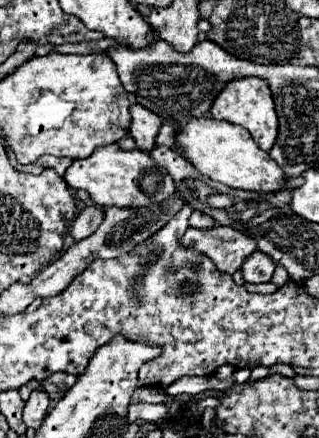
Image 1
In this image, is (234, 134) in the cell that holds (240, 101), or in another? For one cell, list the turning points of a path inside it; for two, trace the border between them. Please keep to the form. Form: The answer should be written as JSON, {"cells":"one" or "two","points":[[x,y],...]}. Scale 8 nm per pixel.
{"cells":"two","points":[[211,118],[241,125],[250,132],[252,139],[258,144],[260,149],[269,152]]}

